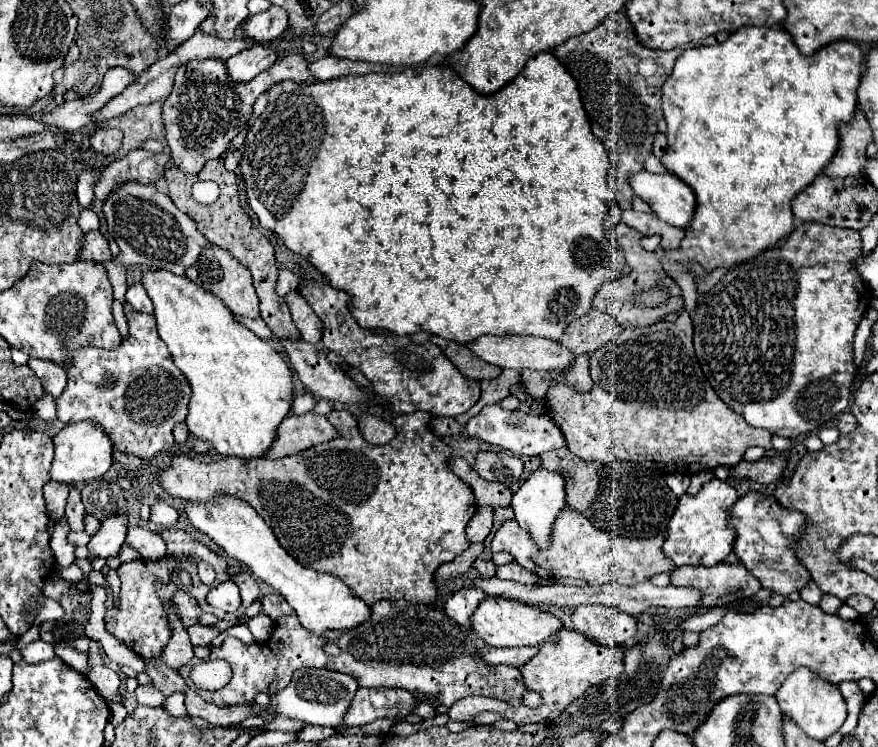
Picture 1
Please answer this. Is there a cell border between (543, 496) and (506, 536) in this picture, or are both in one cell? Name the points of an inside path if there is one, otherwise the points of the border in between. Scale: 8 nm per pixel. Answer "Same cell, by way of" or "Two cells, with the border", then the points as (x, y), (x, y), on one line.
Two cells, with the border (515, 519), (524, 530), (530, 532), (538, 546), (548, 547), (549, 531), (552, 529), (553, 521), (556, 519), (557, 513), (567, 505)

